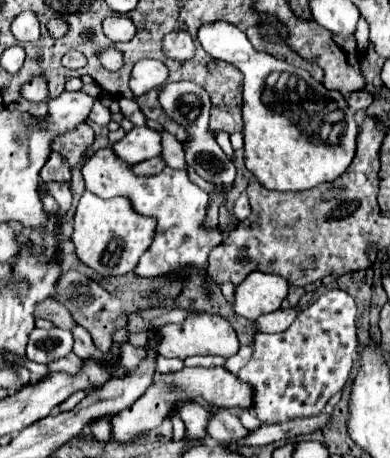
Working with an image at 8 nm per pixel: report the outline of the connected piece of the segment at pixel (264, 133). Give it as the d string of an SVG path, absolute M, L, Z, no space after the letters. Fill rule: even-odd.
M228 22L204 24L198 42L212 58L234 64L244 74L244 162L262 186L278 192L300 192L322 182L334 182L346 172L356 152L358 126L340 92L326 90L302 68L254 50L246 34ZM338 110L342 114L340 144L330 146L326 140L332 122L326 116Z

